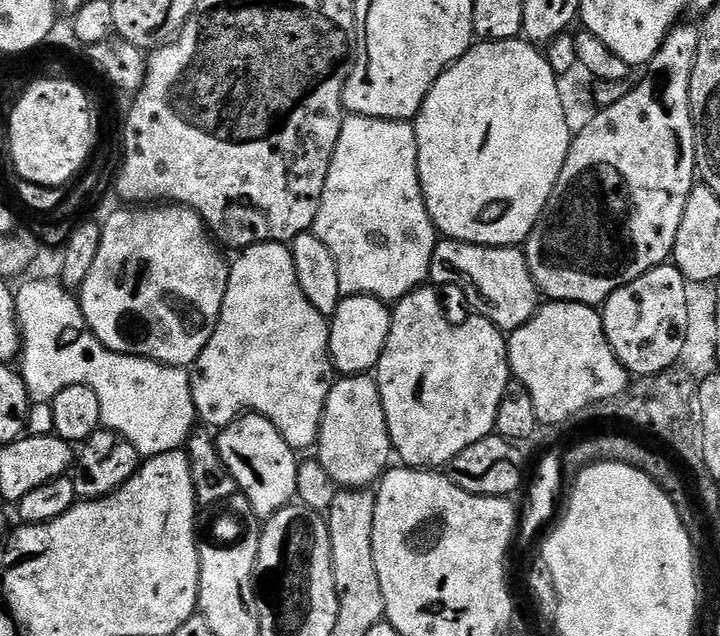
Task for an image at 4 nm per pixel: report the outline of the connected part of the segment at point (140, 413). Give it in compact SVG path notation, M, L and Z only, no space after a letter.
M46 280L21 285L16 292L16 316L20 319L24 362L19 363L18 368L28 387L29 397L35 403L49 403L62 390L66 390L66 386L90 386L90 390L98 394L101 425L132 444L141 457L181 451L192 436L195 424L198 424L191 375L183 368L171 368L168 364L160 364L144 356L127 356L125 352L110 350L95 334L82 327L78 319L77 297L63 284Z

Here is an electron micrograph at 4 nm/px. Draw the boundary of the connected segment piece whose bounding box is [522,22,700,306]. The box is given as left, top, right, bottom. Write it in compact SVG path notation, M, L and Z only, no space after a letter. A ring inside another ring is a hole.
M687 22L673 27L668 37L664 39L664 45L658 50L658 54L651 57L653 80L644 80L640 85L637 83L620 101L608 107L601 107L596 113L594 122L591 122L586 130L573 135L566 166L562 166L562 174L554 186L552 200L546 209L546 223L529 234L522 248L524 255L528 257L530 274L537 288L549 301L565 300L575 304L603 305L604 301L610 298L610 294L614 294L614 290L634 282L634 278L646 274L652 268L657 268L671 257L672 247L678 238L678 226L682 226L682 214L686 210L686 202L698 183L698 129L692 115L692 67L696 61L699 45L700 32L692 29Z

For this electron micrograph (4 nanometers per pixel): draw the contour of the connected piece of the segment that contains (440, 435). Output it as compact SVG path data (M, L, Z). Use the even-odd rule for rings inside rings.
M421 286L395 301L390 334L374 369L395 455L401 456L407 467L425 470L443 469L455 456L462 454L466 446L474 446L474 442L496 432L498 406L510 382L505 333L485 316L469 314L461 324L448 320L444 304L435 291L439 292L435 287Z

